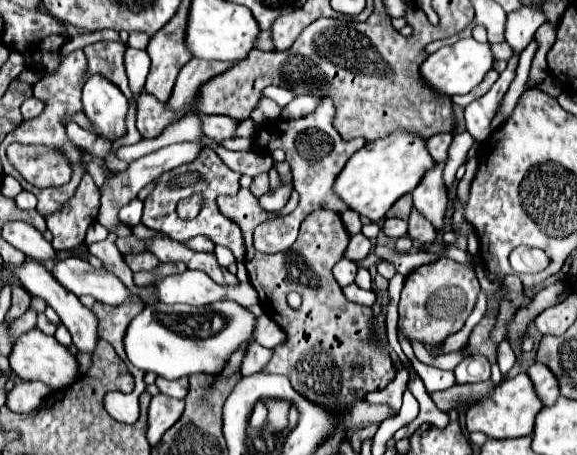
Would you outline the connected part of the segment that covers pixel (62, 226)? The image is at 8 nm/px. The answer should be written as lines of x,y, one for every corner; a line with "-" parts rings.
83,174
81,184
71,202
67,202
59,212
47,216
47,228
53,234
55,250
71,250
85,240
87,228
93,224
99,212
101,194
89,174

